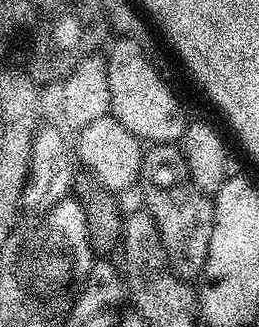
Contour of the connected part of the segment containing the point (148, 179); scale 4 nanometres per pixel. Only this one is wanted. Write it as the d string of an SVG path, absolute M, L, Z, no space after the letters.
M177 143L150 144L142 154L142 169L138 175L142 184L142 196L146 199L145 211L156 222L156 230L160 230L160 242L164 242L164 250L168 254L170 269L182 280L194 282L201 277L204 262L208 258L208 242L212 242L212 226L214 225L214 202L207 193L198 189L192 182L192 174L188 174L188 162L184 162L184 154Z

